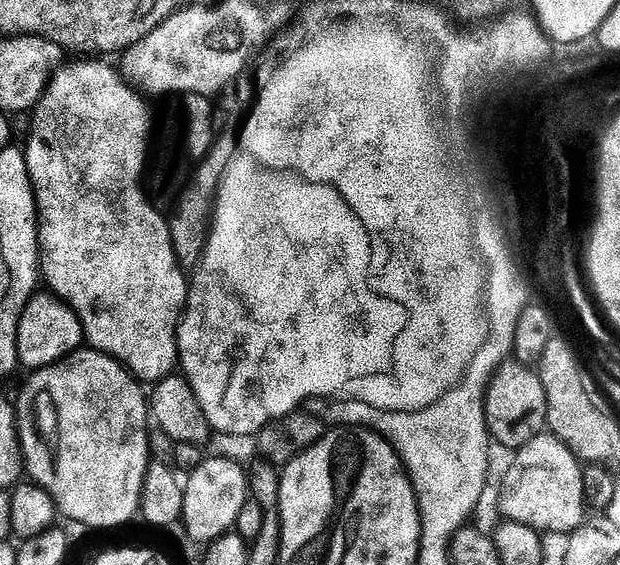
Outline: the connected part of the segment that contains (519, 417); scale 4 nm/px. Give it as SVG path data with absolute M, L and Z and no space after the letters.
M507 359L495 371L486 395L486 423L489 434L509 451L517 451L532 439L543 436L548 422L548 395L539 370Z

